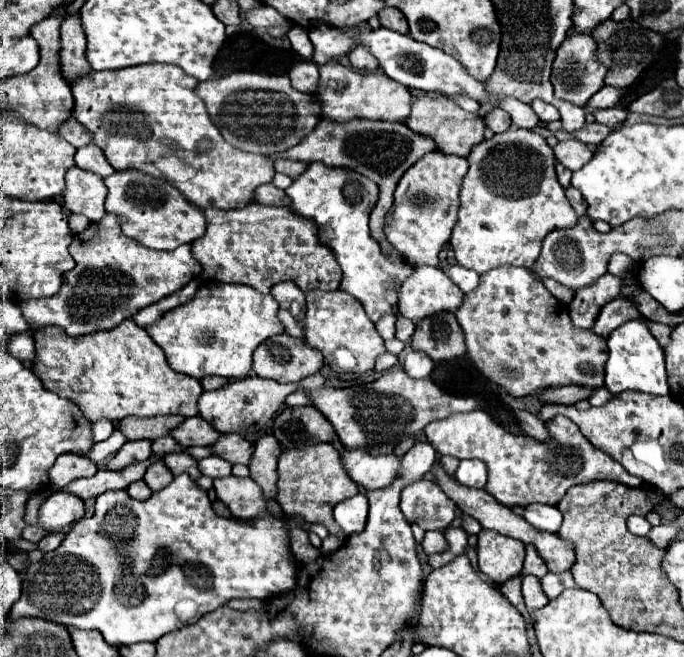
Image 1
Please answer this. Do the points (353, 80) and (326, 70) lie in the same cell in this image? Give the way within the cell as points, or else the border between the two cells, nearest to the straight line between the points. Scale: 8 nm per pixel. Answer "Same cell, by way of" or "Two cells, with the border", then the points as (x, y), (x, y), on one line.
Same cell, by way of (340, 70)

